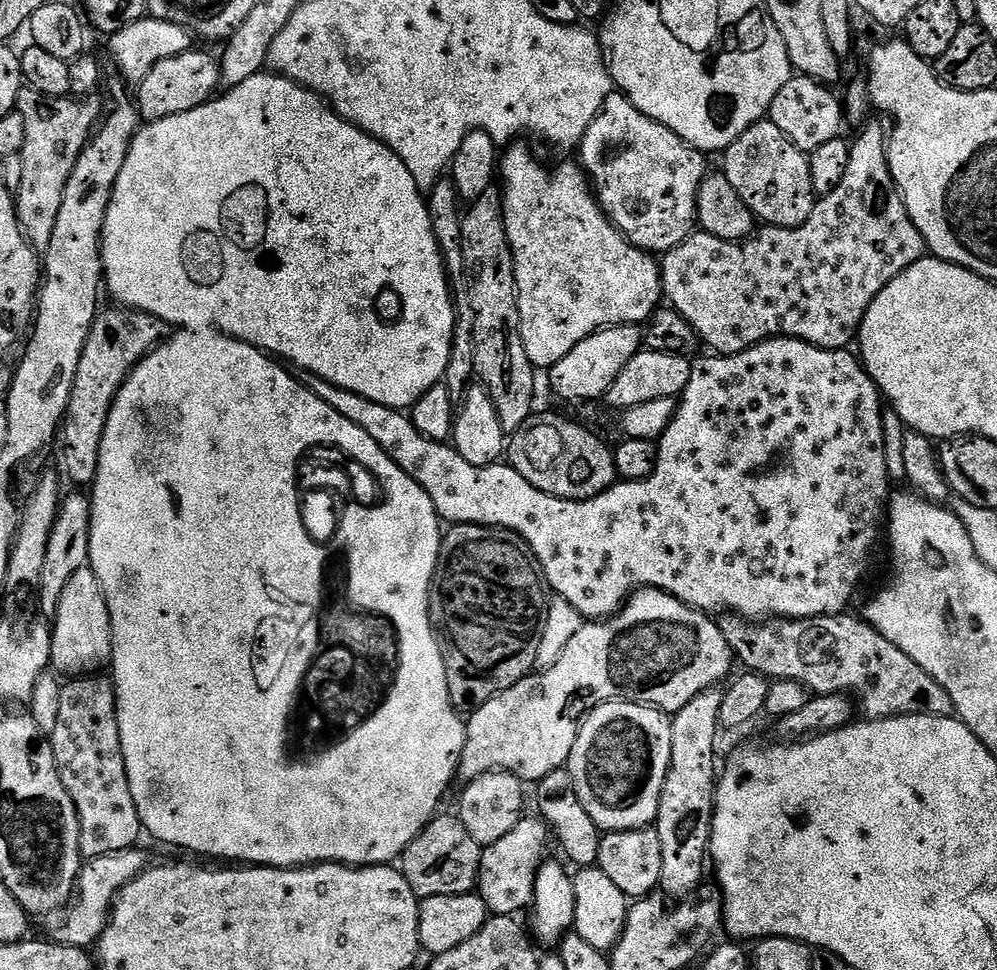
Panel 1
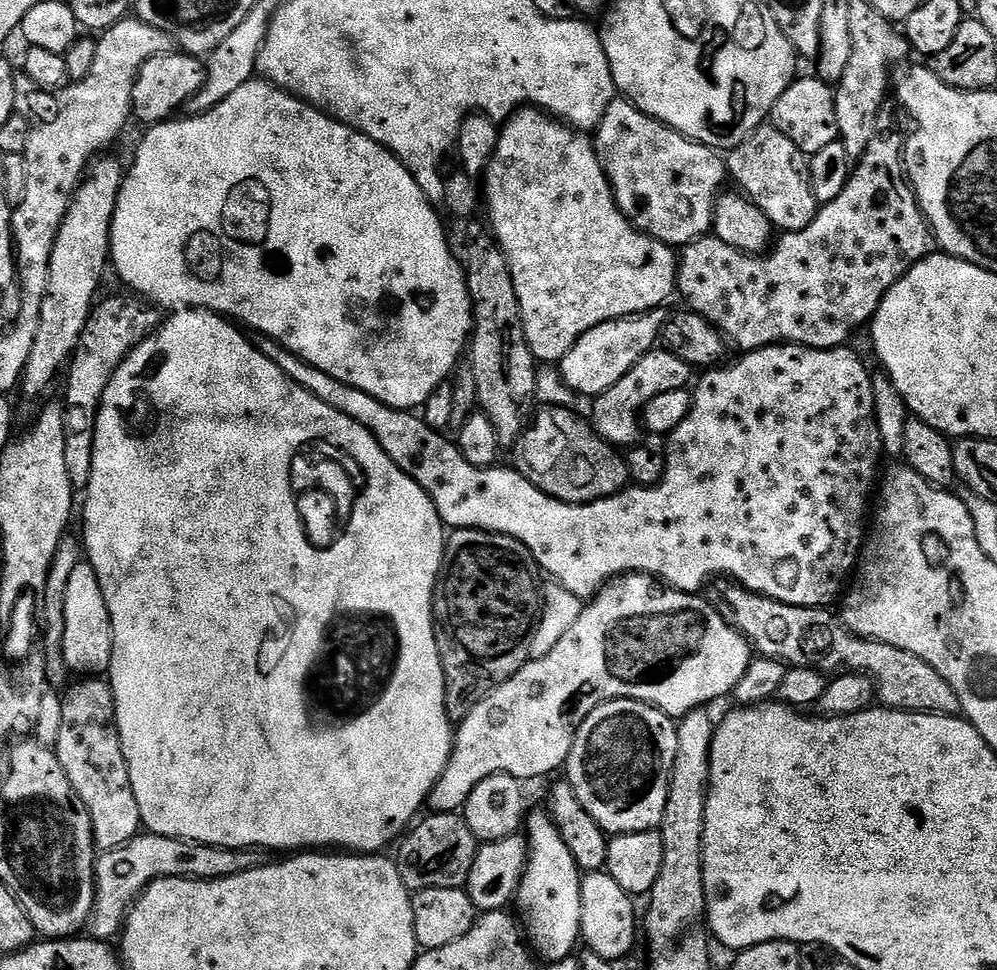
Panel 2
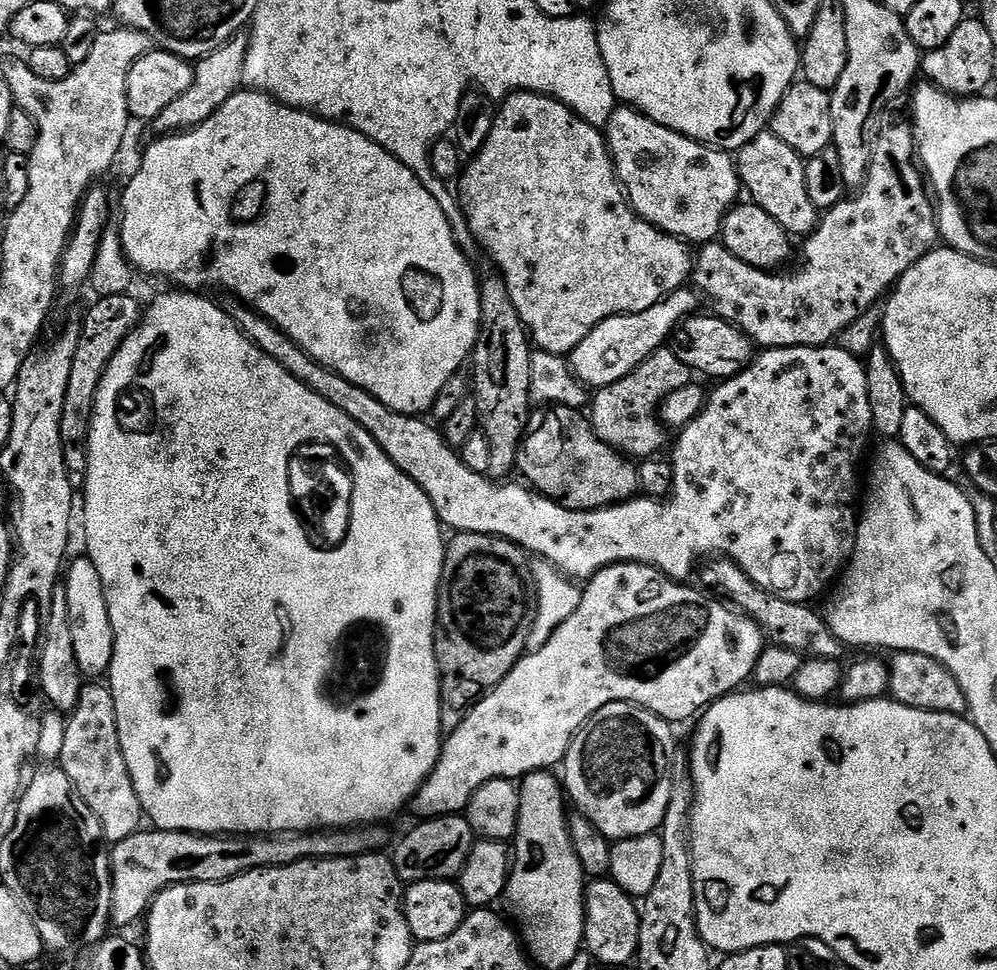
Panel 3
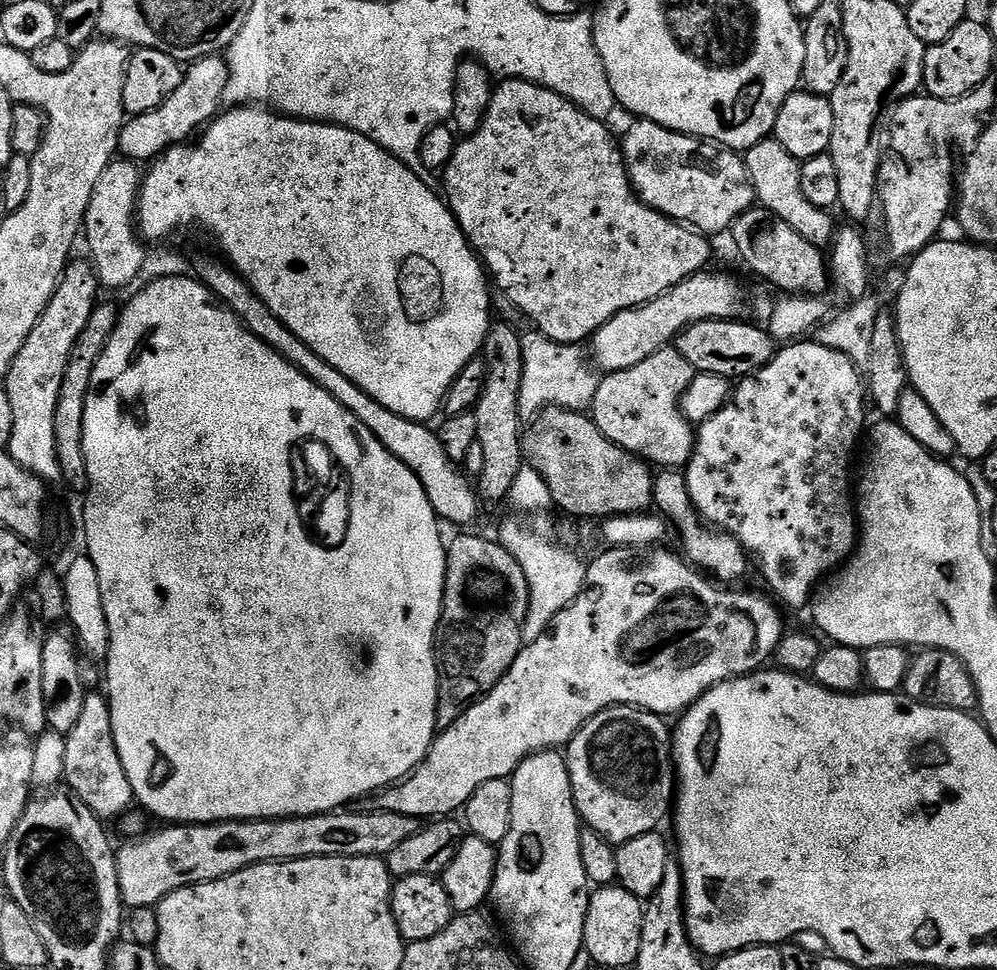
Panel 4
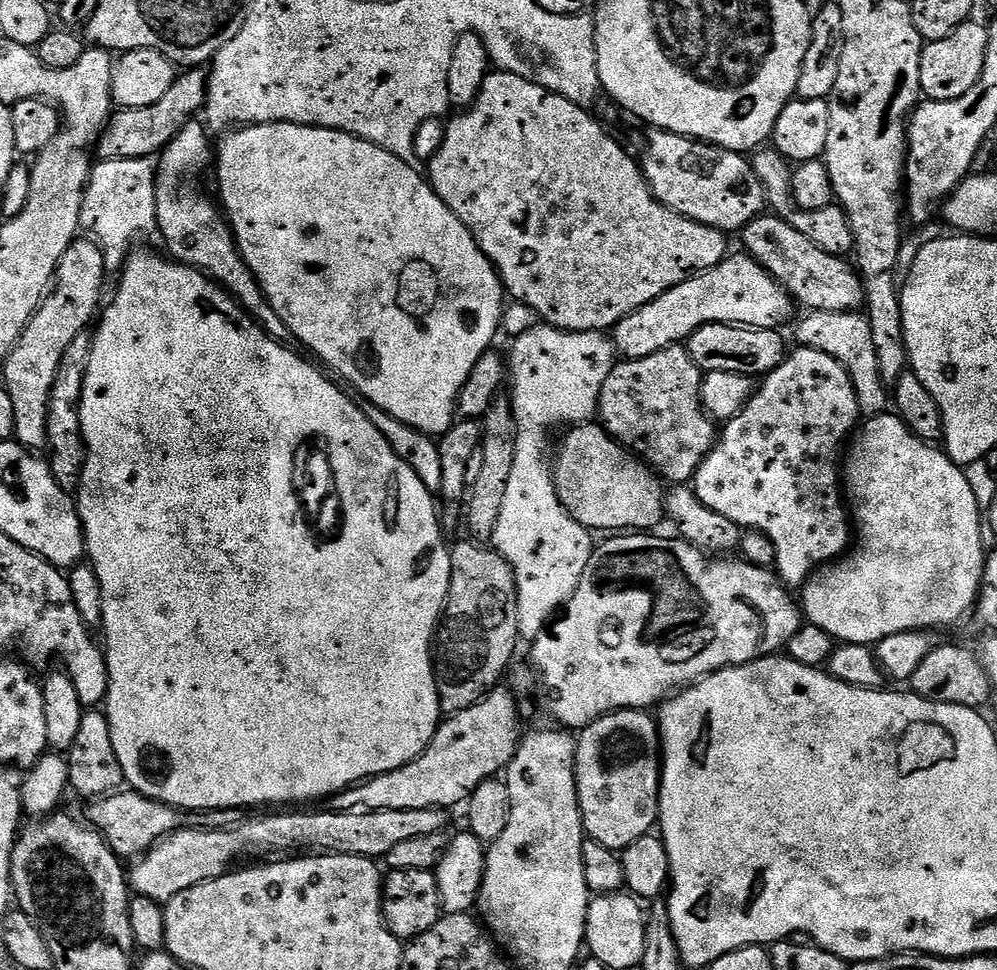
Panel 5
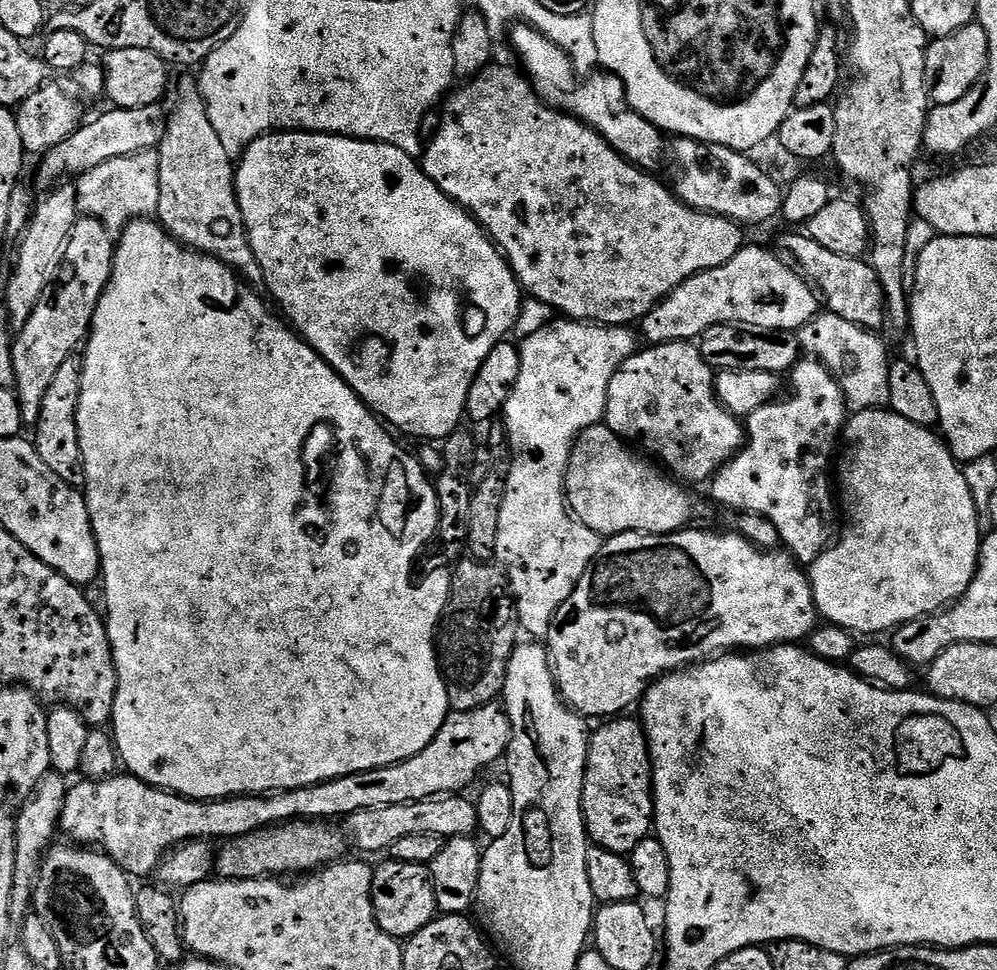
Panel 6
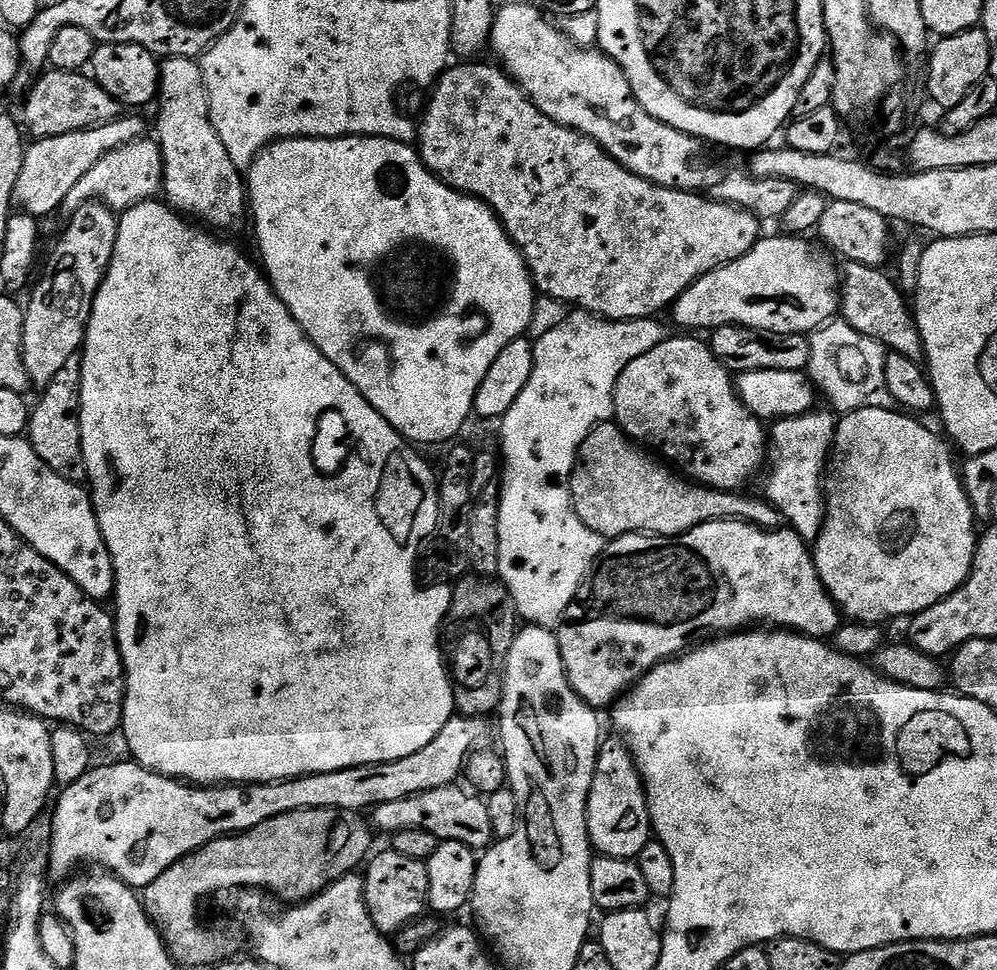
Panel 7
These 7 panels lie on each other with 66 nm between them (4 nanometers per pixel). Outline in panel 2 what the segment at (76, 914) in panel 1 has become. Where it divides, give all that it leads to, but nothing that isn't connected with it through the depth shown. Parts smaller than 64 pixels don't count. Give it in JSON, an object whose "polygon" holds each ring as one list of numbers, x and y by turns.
{"polygon":[[137,834,130,842,101,851,96,857,96,901,92,919,88,921,87,935,94,940,106,941,119,937,122,925,128,919,129,908,149,888,153,880,217,880,242,874,251,868,261,868,269,860,269,853,264,850,219,848,178,838]]}

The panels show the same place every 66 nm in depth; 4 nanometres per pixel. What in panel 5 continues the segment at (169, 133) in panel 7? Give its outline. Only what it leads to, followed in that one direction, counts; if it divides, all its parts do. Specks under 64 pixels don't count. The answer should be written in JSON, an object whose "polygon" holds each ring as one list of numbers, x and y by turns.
{"polygon":[[193,122,185,126,185,128,182,129,182,131,179,134,177,134,171,142,169,142,169,144,164,148,163,152,161,152,158,157,158,167,156,169,156,194,157,194,156,228,158,229,158,233,160,232,161,238,164,239,165,246,168,247,169,253,167,252,167,255,171,257,173,261,179,262,181,264,186,264,188,265,189,268,196,268,200,272,203,272,204,275,211,276,212,279,215,280,216,283,220,285,220,287,224,288,227,292,229,292,230,295,234,297,234,299,237,300,237,302,239,302,240,305,243,306,244,309,247,310,247,312,251,314,251,316,256,321,258,321,258,323,260,323,260,325,263,326,264,329,266,329,267,332,269,332,269,334,271,334,274,339,278,341,278,343,291,345,294,340,292,332,286,326,286,322,282,322,282,318,278,318,278,314,274,310,274,306,270,306,270,302,266,298,266,294,262,290,262,286,258,282,258,278,254,278,254,274,250,270,250,266,246,266,246,262,244,261,244,259,242,258,242,254,240,253,240,248,236,244,236,235,232,233,232,226,231,224,228,223,228,218,223,207,221,207,221,205,217,203,215,199,213,199,213,197,212,197,213,200,212,201,210,197,203,196,203,194,200,193,200,184,198,181,196,181,196,179,198,179,199,176,202,175,203,172,207,170,207,168,209,171,210,165,213,163,214,160,214,140,212,144,211,138,208,137,209,129,205,127,203,123,201,124,202,125,200,125,200,122]]}

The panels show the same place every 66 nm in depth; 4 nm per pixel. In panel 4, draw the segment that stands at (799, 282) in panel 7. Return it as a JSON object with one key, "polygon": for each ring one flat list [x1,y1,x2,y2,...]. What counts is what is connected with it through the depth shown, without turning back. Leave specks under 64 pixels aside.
{"polygon":[[712,271,697,272,641,308,622,310,622,314,610,318,610,322,603,324,590,340,595,367,604,374,630,370,630,366,646,362,650,354,658,354,658,350,669,347,692,324,703,320,731,320,739,317,744,308,744,292,739,282,732,276,719,276]]}

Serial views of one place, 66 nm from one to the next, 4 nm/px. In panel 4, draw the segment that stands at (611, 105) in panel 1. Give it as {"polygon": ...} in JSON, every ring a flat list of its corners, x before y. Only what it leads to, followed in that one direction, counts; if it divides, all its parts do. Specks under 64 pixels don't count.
{"polygon":[[637,119,632,123,636,124,629,126,624,140,622,136,624,164,628,168,633,190,646,206,658,210,678,224,687,224,698,232,713,234,712,232,727,233,732,223,757,203,754,182,739,151,717,146,694,136,683,136,680,132,672,132,649,120]]}

